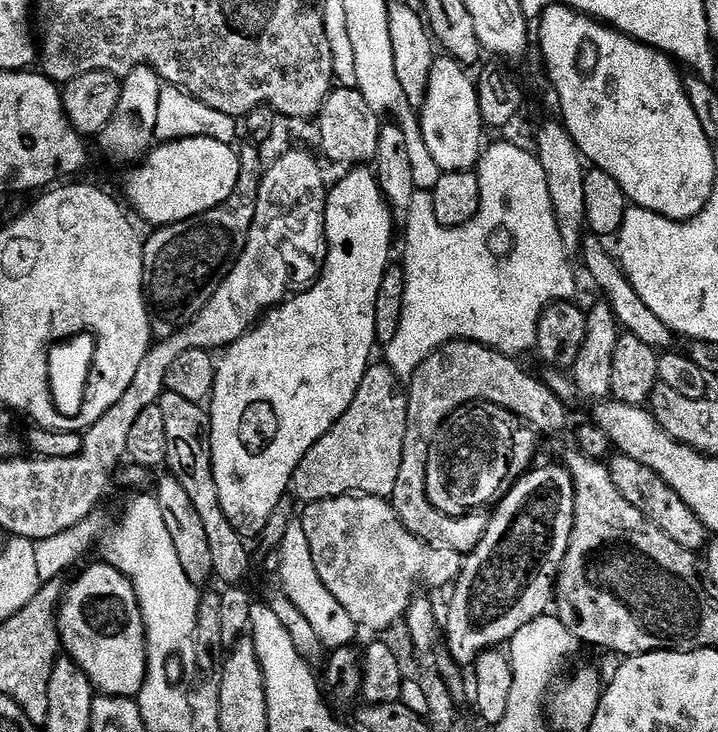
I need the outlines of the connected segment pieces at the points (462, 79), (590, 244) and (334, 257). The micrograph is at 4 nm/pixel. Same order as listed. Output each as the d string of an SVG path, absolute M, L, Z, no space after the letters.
M437 55L432 61L424 104L418 110L422 138L441 173L471 172L479 165L482 155L480 139L486 133L486 125L478 110L476 80L464 72L467 72L465 65L451 56Z
M585 231L580 242L580 255L587 272L590 274L597 288L604 294L603 301L614 310L617 323L627 332L634 334L636 338L645 342L657 350L670 350L675 347L675 333L658 318L656 314L638 297L631 282L620 267L617 259L606 250L603 237L595 235L593 232Z
M356 166L348 172L335 185L331 185L328 194L328 205L324 215L324 233L328 239L328 257L324 260L324 268L319 274L315 284L307 292L297 292L295 296L287 299L275 308L268 309L262 319L238 342L234 342L229 348L223 349L216 366L216 381L212 387L210 397L210 431L212 433L212 469L214 470L214 482L218 486L218 498L222 502L222 510L226 510L226 518L240 531L245 538L256 538L262 531L270 514L278 502L289 495L292 487L292 475L302 462L302 458L346 414L350 402L354 402L354 394L358 394L358 386L362 386L362 378L366 374L368 365L373 363L372 348L377 347L376 335L374 334L374 306L378 302L378 290L382 286L382 278L390 266L388 255L392 252L392 224L394 217L392 209L388 207L384 196L380 193L380 184L376 180L376 173L371 167Z

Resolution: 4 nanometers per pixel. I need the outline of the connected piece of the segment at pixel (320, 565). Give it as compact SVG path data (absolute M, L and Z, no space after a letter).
M353 494L333 500L319 500L307 505L303 511L306 539L310 542L310 554L314 554L314 567L318 570L318 578L326 582L326 590L330 590L330 594L334 594L334 598L342 602L346 614L354 618L356 625L376 632L372 634L380 634L383 628L388 628L391 624L399 625L403 621L405 612L417 595L416 587L419 584L425 584L428 588L447 589L460 574L461 553L432 548L414 534L410 534L406 526L402 526L398 514L387 499Z

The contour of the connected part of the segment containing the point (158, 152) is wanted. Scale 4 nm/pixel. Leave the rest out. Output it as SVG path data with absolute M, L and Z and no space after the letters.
M214 138L170 140L157 143L129 172L132 173L124 180L127 207L132 207L151 226L177 224L226 202L234 194L240 153L232 144Z

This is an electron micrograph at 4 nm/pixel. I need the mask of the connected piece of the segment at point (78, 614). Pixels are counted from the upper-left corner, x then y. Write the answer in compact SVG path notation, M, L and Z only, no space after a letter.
M95 562L73 584L67 585L60 601L58 633L67 659L72 660L90 678L93 689L106 696L139 697L146 670L148 647L144 641L144 619L134 586L114 566Z

